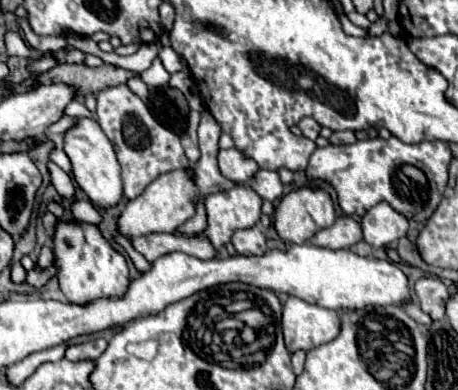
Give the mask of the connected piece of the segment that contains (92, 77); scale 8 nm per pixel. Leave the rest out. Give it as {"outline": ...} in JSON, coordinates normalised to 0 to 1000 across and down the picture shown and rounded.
{"outline":[[[133,159],[129,169],[120,169],[107,185],[90,190],[85,210],[90,215],[116,215],[116,210],[159,215],[159,221],[172,226],[168,256],[181,262],[186,241],[194,241],[194,236],[207,241],[207,236],[216,236],[225,226],[273,215],[290,195],[303,195],[303,190],[282,179],[282,195],[277,195],[277,179],[269,179],[260,169],[242,169],[242,164],[225,164],[216,174],[194,174],[186,164],[146,164],[146,159]]]}

